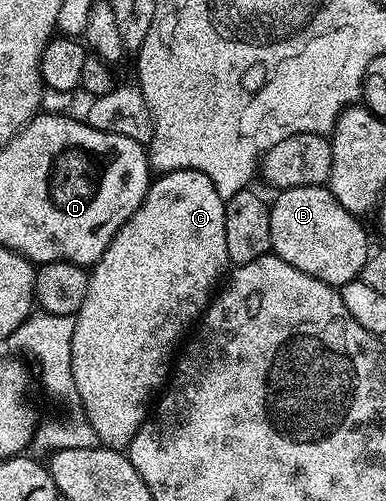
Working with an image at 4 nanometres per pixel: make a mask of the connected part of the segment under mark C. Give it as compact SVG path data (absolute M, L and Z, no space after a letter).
M177 169L155 176L140 207L116 231L104 255L89 270L88 295L74 317L71 369L78 402L105 448L129 450L156 394L167 384L176 357L174 344L187 336L186 328L201 318L215 296L230 265L228 243L224 243L225 214L226 202L208 175L195 169Z

